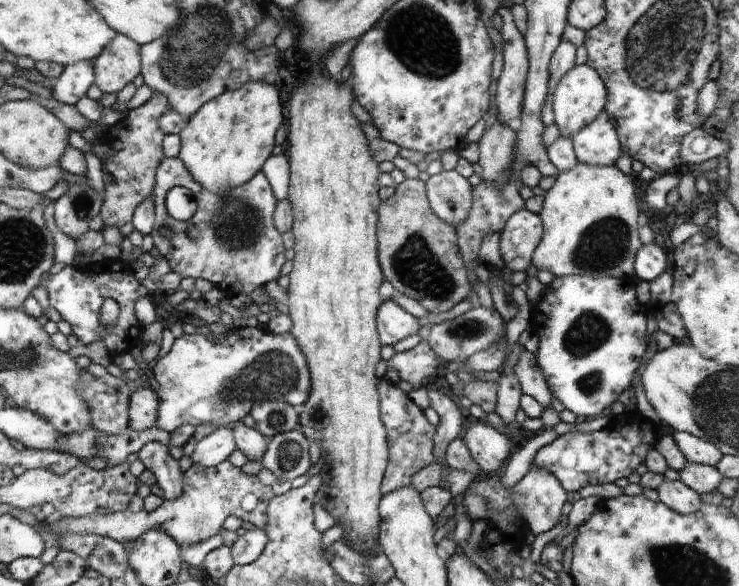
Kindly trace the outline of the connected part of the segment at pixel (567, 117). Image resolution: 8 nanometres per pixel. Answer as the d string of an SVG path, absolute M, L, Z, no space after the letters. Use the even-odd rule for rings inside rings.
M586 64L574 65L574 68L556 86L558 88L554 88L552 94L555 123L560 134L572 141L573 136L582 132L582 128L589 127L605 111L609 98L608 88L597 69L590 68Z

